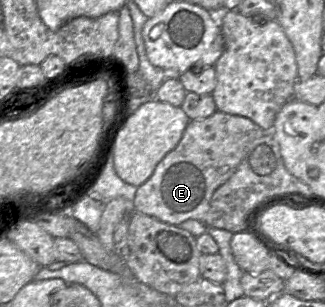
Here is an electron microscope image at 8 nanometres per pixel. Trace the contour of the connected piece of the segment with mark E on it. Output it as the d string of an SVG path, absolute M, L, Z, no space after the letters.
M220 111L206 118L190 120L178 145L157 164L150 178L137 187L133 210L175 226L188 219L204 222L215 190L233 175L245 155L245 147L265 134L252 120Z

